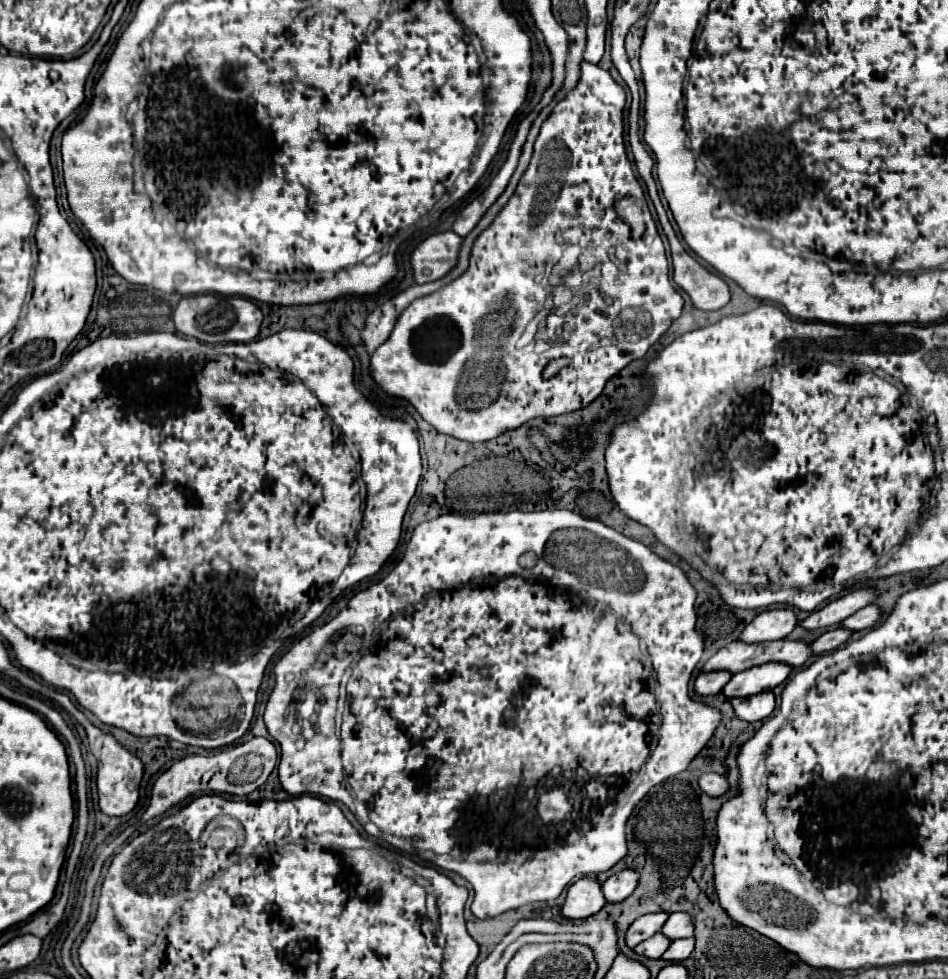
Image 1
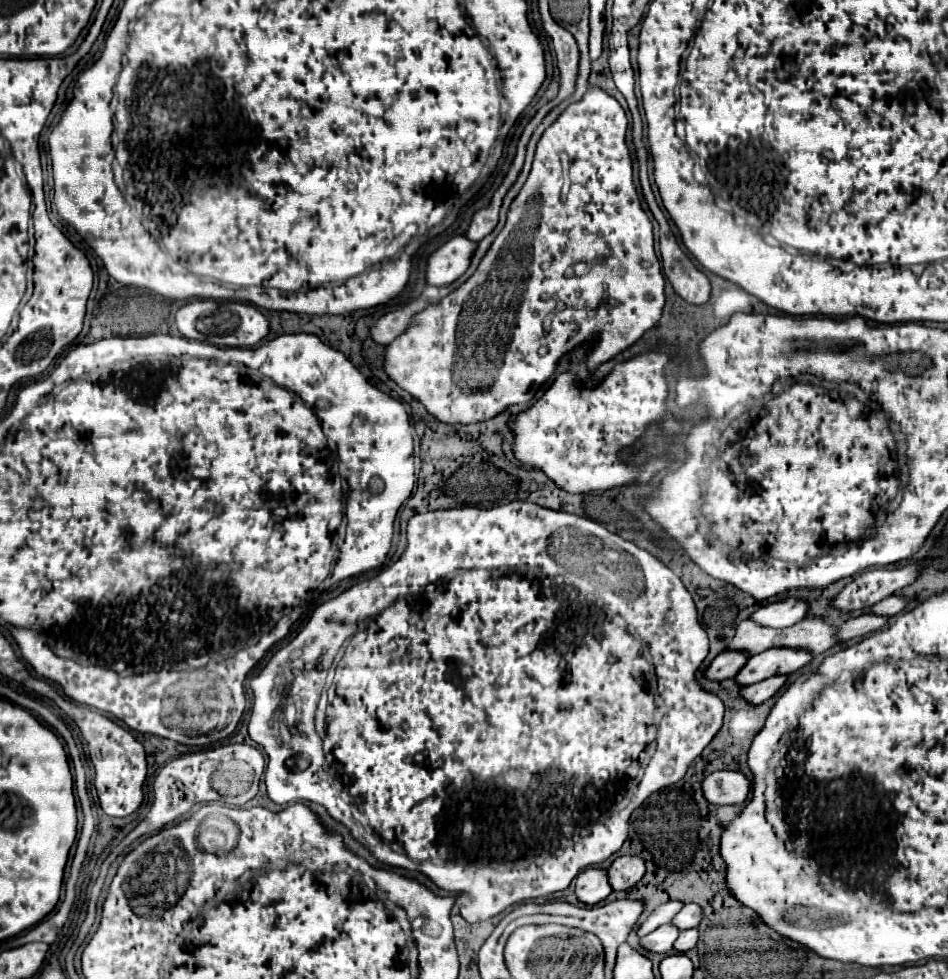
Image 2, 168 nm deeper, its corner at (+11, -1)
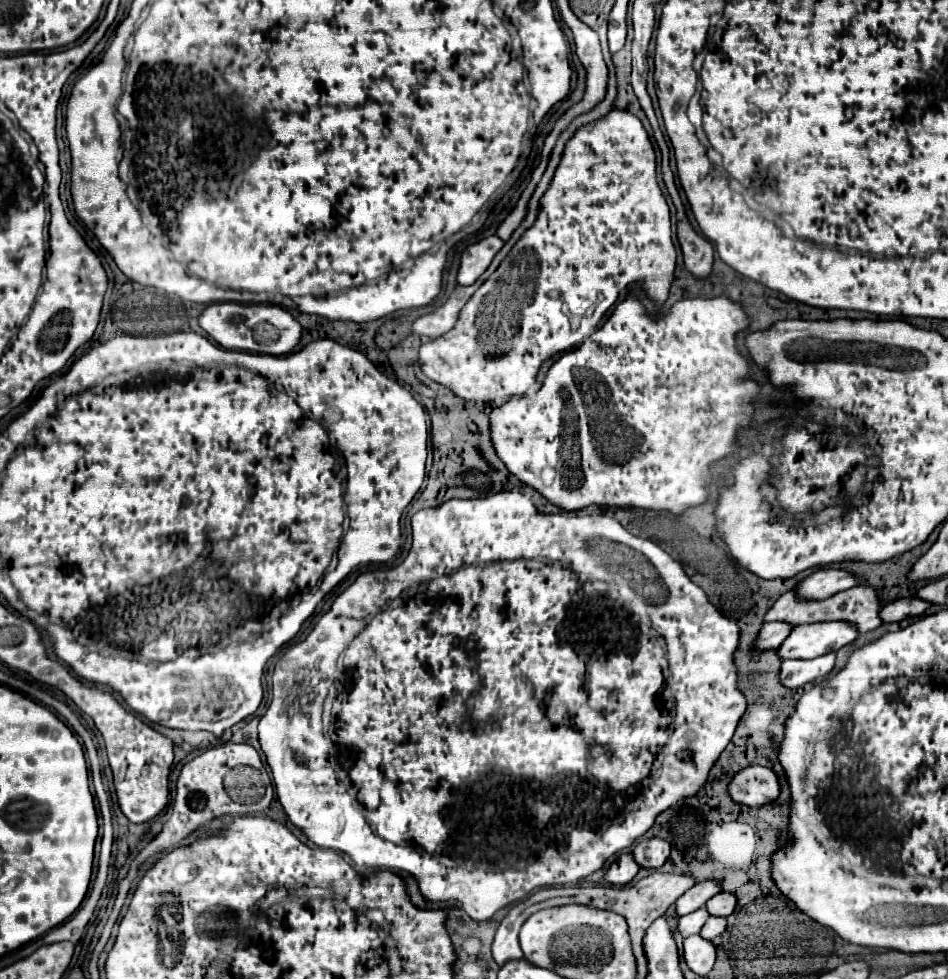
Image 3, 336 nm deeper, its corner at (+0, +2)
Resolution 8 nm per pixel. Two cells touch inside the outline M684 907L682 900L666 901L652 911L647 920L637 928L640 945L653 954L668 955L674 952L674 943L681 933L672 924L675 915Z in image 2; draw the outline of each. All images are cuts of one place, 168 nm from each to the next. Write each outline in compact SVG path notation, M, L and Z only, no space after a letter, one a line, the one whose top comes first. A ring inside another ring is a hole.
M682 900L666 901L660 906L657 906L655 911L652 911L647 920L645 920L640 927L637 928L637 933L640 938L644 935L649 935L661 925L672 923L675 915L684 907Z
M668 923L666 925L661 925L649 933L649 935L644 935L640 939L640 945L653 954L668 955L674 952L674 943L679 938L681 933L680 928L676 927L676 924Z

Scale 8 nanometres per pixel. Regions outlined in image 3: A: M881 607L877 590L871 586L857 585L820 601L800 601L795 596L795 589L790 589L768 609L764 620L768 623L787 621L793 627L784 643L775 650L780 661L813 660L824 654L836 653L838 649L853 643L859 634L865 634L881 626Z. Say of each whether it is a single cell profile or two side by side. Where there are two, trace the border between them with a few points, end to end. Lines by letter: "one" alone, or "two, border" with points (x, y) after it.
A: two, border (793, 627), (815, 621), (846, 620), (859, 633)

